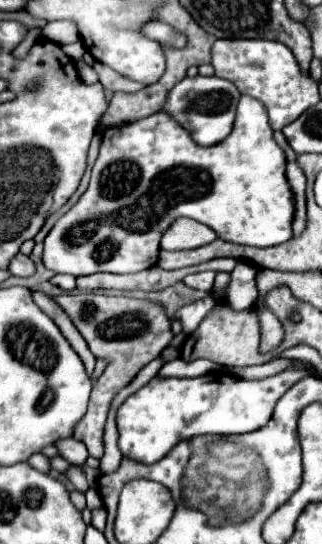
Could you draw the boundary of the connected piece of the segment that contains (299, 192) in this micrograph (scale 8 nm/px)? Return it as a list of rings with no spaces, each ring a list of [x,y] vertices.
[[[274,131],[273,135],[277,144],[284,150],[286,160],[288,160],[286,176],[288,176],[288,182],[290,182],[294,196],[296,196],[296,216],[294,216],[292,228],[294,228],[294,234],[300,236],[304,230],[304,224],[306,224],[306,176],[296,162],[296,152],[290,148],[282,131]]]

